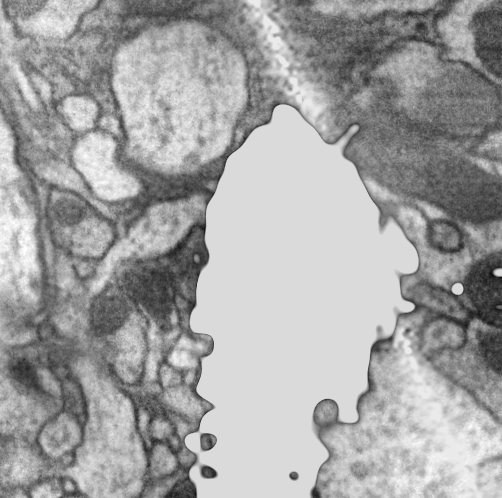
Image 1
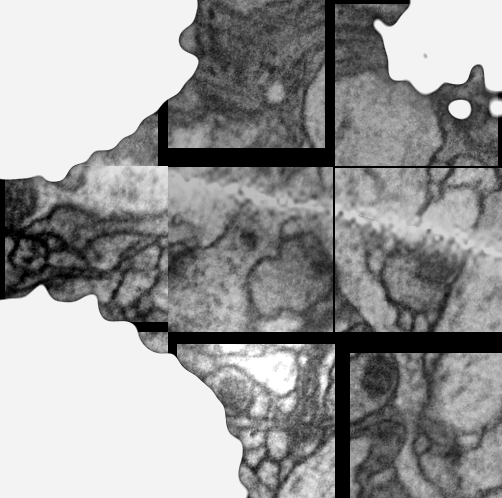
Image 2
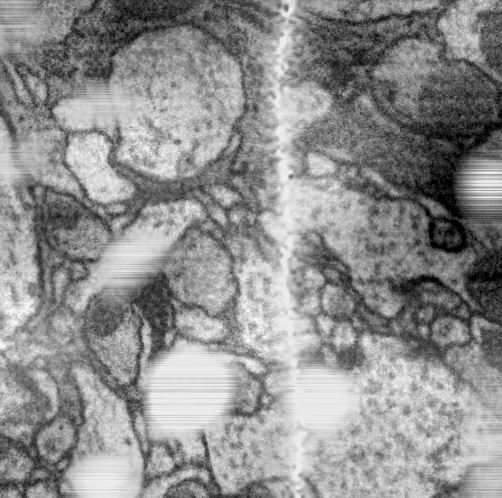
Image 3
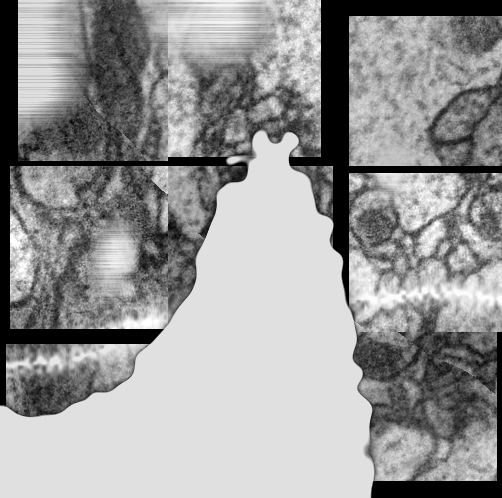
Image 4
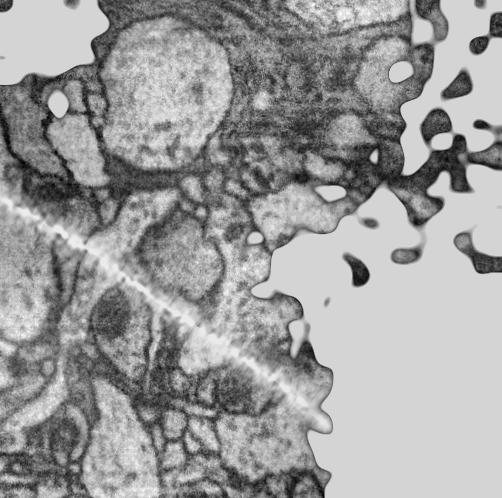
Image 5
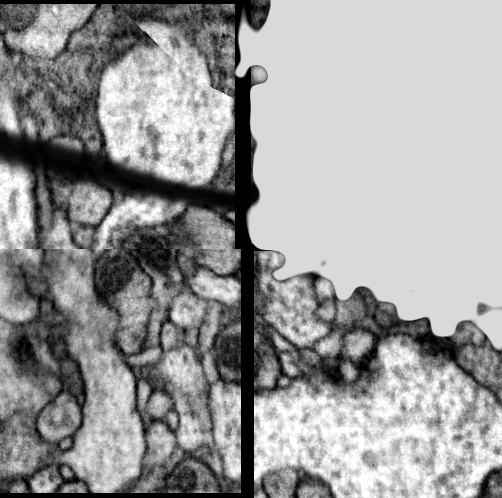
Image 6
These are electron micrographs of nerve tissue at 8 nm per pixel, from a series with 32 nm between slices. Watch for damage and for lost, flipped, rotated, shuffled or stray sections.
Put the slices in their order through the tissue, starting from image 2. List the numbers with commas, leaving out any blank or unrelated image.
2, 5, 4, 3, 1, 6

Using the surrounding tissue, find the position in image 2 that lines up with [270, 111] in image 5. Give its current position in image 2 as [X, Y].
[264, 100]

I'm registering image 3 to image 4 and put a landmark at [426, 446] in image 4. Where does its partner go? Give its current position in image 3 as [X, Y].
[4, 332]

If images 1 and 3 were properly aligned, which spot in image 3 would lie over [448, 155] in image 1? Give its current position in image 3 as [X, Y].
[452, 153]

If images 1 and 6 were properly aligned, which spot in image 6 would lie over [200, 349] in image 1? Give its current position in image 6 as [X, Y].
[203, 307]

